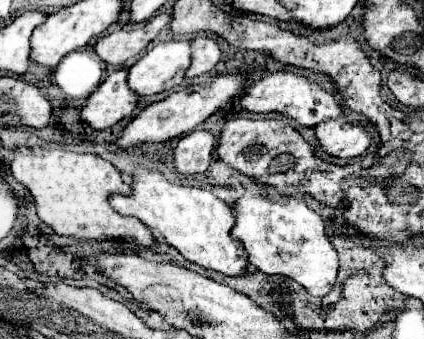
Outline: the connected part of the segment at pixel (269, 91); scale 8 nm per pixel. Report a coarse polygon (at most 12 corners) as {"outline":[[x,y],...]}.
{"outline":[[305,70],[273,72],[241,96],[249,112],[301,126],[337,118],[343,104]]}

